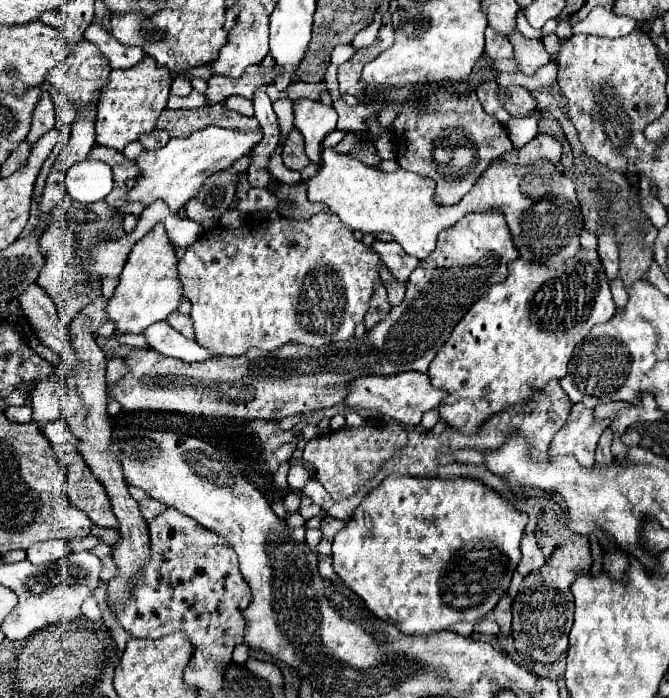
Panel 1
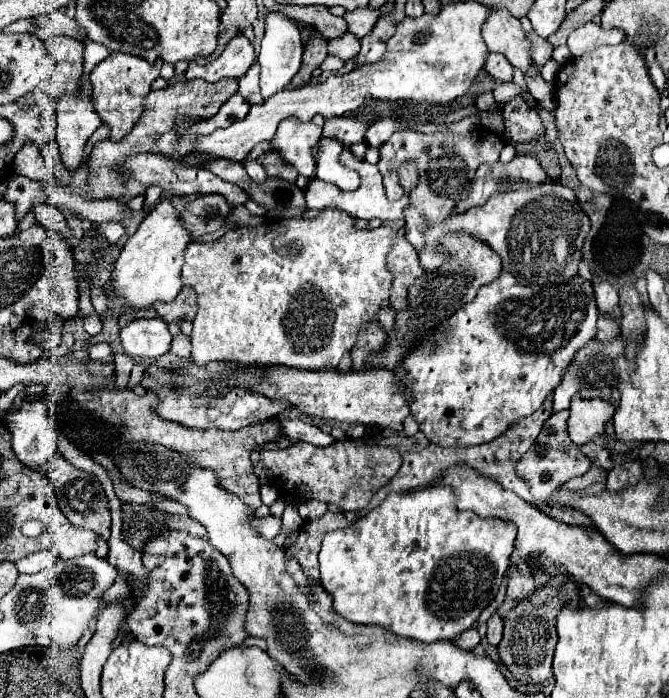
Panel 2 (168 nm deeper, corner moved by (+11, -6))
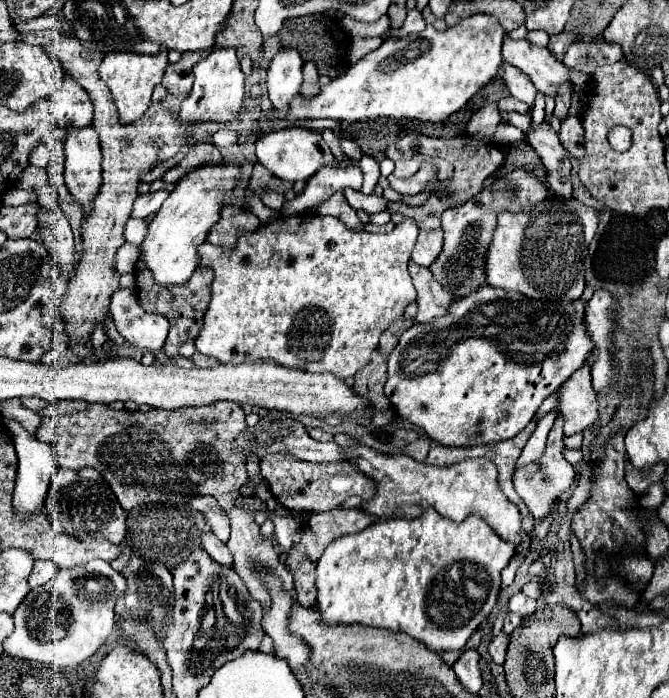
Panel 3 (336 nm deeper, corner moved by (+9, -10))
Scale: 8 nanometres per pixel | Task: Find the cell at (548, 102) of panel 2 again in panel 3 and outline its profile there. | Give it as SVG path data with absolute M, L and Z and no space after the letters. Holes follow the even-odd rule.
M564 117L564 119L560 119L562 121L562 127L560 127L560 133L558 133L558 137L560 137L560 143L564 145L564 149L572 155L572 157L576 157L576 159L580 159L584 153L584 149L582 149L582 125L580 125L580 119L578 117Z

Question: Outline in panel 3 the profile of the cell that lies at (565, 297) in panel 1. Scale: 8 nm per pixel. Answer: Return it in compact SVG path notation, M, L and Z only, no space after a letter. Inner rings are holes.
M484 285L478 291L466 295L458 303L452 303L448 313L430 321L430 323L414 323L398 341L396 349L388 357L388 381L384 385L384 393L388 395L390 403L402 415L414 425L420 425L430 439L434 439L438 445L444 447L474 447L474 445L490 445L498 443L504 439L510 439L518 435L536 415L538 407L542 401L554 393L576 369L580 369L586 361L588 351L592 351L594 343L590 343L590 335L586 335L586 325L584 325L584 315L586 315L586 301L576 299L576 301L536 301L536 299L526 299L524 295L518 295L516 291L502 291L498 287Z

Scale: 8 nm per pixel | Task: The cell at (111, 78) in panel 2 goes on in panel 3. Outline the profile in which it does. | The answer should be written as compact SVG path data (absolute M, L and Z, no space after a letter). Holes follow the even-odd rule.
M162 49L158 55L138 55L138 53L106 53L104 55L98 75L112 93L122 125L132 125L146 113L150 105L152 89L162 81L164 69L168 65L166 55L168 55L166 49Z

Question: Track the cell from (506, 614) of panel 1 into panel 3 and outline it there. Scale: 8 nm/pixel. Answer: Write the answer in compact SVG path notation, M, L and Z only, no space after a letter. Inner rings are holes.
M500 631L500 633L490 641L490 645L488 645L488 653L490 653L490 657L492 657L494 663L498 663L498 665L504 663L508 641L510 641L510 639L508 639L508 635L506 635L504 631Z

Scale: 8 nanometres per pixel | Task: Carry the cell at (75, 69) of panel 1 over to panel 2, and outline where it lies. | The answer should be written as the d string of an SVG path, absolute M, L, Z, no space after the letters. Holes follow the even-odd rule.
M64 95L58 101L58 129L56 141L64 167L74 173L84 163L84 149L92 133L102 125L94 111L94 101L88 97Z

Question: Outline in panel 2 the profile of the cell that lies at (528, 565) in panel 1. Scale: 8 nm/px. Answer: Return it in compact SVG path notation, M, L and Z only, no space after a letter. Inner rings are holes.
M516 571L510 581L508 581L508 591L506 595L512 597L514 601L522 601L526 597L530 597L534 593L534 577L532 575L522 575L520 571Z

